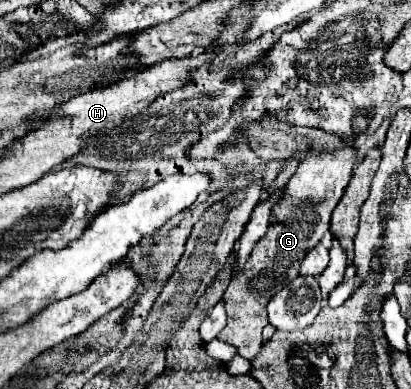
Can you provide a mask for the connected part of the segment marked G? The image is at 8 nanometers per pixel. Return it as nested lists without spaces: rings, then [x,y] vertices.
[[[346,146],[336,154],[310,154],[294,172],[286,184],[286,202],[274,206],[274,218],[270,218],[270,230],[266,238],[258,242],[246,270],[232,278],[222,300],[226,302],[228,324],[218,336],[224,342],[236,346],[238,354],[246,360],[254,360],[262,348],[262,328],[268,324],[266,304],[272,296],[284,290],[294,278],[298,278],[304,256],[322,240],[328,232],[330,214],[340,202],[344,188],[352,178],[354,146]]]

